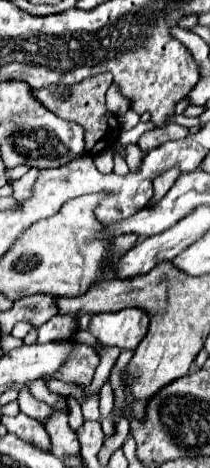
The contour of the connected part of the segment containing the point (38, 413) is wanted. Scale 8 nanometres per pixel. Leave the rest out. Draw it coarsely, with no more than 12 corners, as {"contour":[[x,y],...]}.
{"contour":[[27,386],[19,390],[21,412],[39,420],[51,414],[51,406],[35,400]]}

